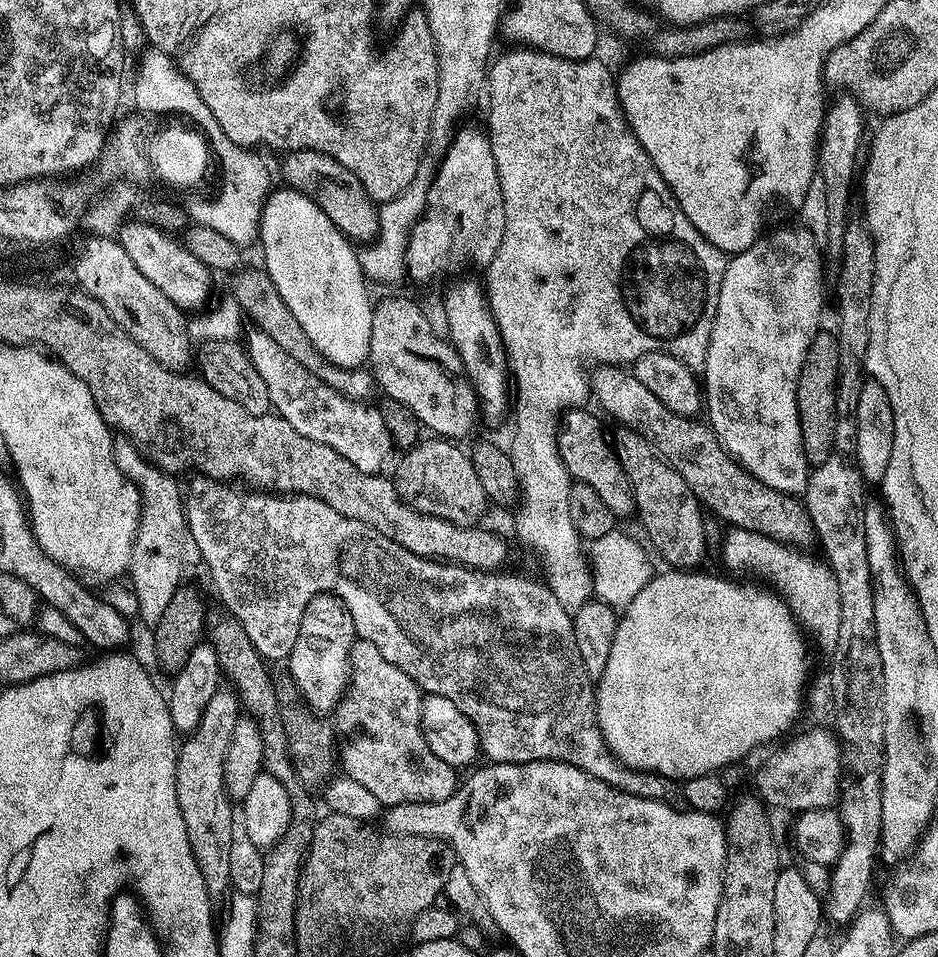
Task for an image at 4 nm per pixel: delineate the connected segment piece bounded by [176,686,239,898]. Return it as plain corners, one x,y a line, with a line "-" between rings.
222,686
214,698
210,698
202,711
201,721
183,737
176,753
178,806
182,810
182,819
186,821
186,834
190,834
190,848
194,850
198,868
202,870
202,876
208,884
208,893
214,898
220,898
224,891
229,891
232,882
228,845
229,817
233,806
224,803
220,763
223,763
233,721
239,718
239,713
230,702
232,692
227,688

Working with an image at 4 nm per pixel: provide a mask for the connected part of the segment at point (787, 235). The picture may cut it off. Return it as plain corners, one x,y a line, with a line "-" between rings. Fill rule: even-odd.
776,226
765,231
764,235
755,240
746,250
735,253
729,259
726,274
722,278
721,290
718,292
718,306
710,334
709,350
702,367
702,387
706,399
706,416
708,412
707,423
710,425
712,433
718,438
718,442
728,451
728,455
738,461
754,478
766,482
766,486
784,492
787,496
800,498
803,497
808,485
810,465
802,446
796,387
798,386
798,374
802,370
802,362
806,358
806,350
810,350
810,342
815,338
817,332
821,331
822,318
816,314
816,264
812,264
812,256
808,256
808,252
804,252
804,248
796,248
796,226
780,227
784,226
-
788,244
792,244
792,260
788,260

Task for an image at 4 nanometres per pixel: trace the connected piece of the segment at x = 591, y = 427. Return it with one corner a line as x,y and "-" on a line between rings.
578,407
565,412
558,425
556,441
560,452
559,463
566,466
575,483
590,486
590,490
594,490
594,494
598,494
598,498
602,498
602,502
610,506
617,518
628,515
631,517
635,513
636,503
632,487
626,478
626,470
622,470
606,432
604,436
599,418
584,411
588,410

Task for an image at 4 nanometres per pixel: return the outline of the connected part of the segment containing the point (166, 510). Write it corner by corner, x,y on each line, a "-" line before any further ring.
123,434
113,435
112,445
114,446
114,462
118,462
118,468
124,476
137,484
141,490
142,509
141,519
136,531
136,542
133,548
132,563
130,567
130,587
138,598
139,623
155,626
162,621
162,614
174,597
175,591
182,585
180,575
184,572
184,540
186,544
186,533
188,522
184,519
184,498
182,495
182,484
179,484
173,473
164,471
157,464
152,463
147,455
138,447
133,440
129,440

